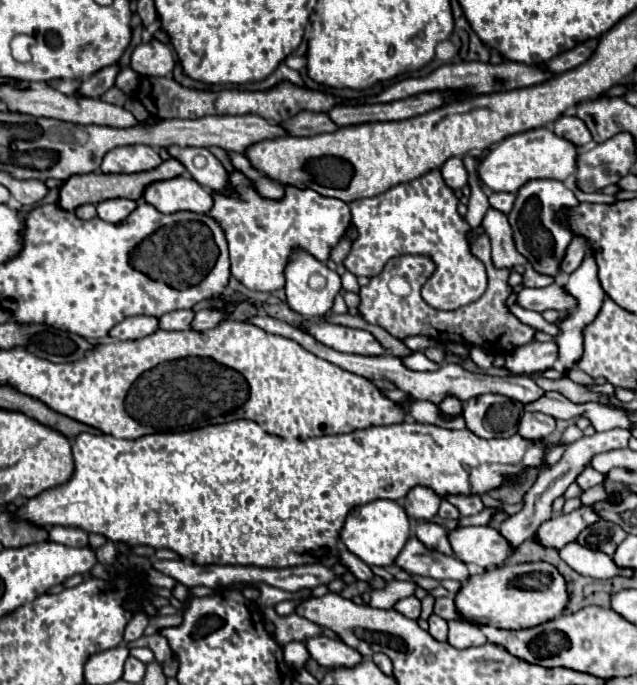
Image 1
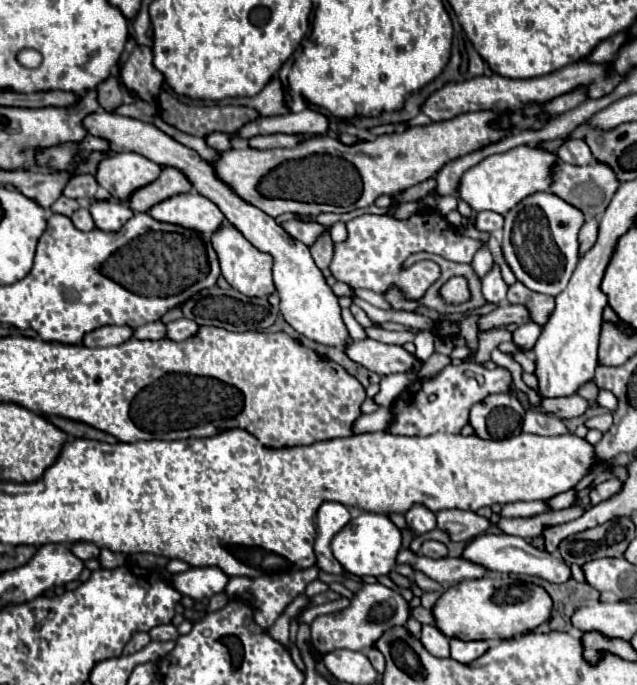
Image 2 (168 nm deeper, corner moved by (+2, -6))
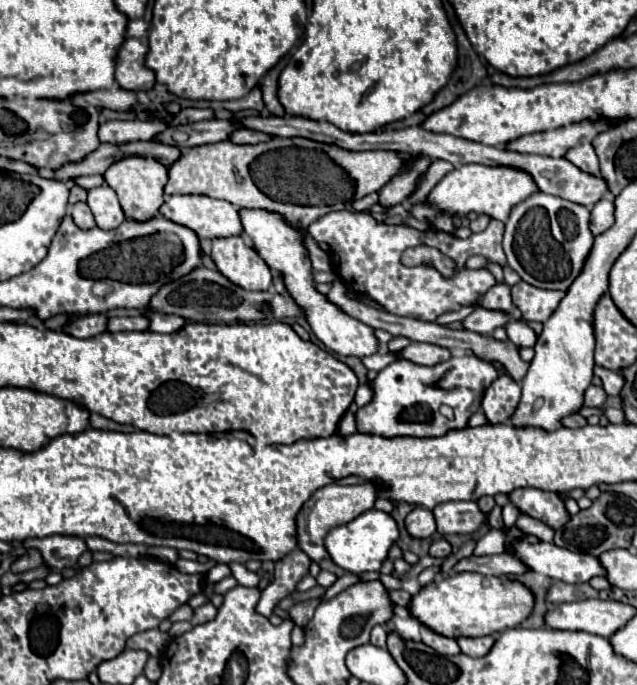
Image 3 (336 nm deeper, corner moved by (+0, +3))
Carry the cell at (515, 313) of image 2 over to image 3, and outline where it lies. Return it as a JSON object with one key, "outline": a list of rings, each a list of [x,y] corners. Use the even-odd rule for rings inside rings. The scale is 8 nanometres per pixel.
{"outline":[[[478,306],[468,318],[462,320],[462,326],[470,332],[478,332],[478,334],[492,334],[494,328],[498,326],[506,326],[506,322],[510,320],[508,314],[504,312],[492,312],[486,310],[482,306]]]}

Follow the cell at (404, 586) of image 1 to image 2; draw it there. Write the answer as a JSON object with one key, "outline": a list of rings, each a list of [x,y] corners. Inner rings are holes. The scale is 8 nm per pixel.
{"outline":[[[372,583],[364,585],[352,599],[352,605],[348,609],[342,609],[338,613],[330,615],[320,615],[314,619],[310,625],[312,629],[312,647],[318,653],[328,653],[334,649],[352,649],[352,651],[362,651],[368,645],[372,645],[386,629],[396,627],[396,625],[406,625],[410,617],[410,607],[408,601],[398,593],[382,583]]]}

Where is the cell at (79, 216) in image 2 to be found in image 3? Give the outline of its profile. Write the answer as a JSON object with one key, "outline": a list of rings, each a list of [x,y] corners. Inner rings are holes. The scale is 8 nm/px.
{"outline":[[[76,202],[76,204],[72,206],[72,210],[70,210],[70,216],[74,218],[76,226],[82,228],[82,230],[90,230],[90,228],[96,226],[94,216],[92,216],[92,212],[90,212],[90,208],[88,208],[86,202]]]}

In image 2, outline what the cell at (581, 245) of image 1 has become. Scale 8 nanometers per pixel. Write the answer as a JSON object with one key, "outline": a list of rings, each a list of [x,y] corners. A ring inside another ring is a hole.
{"outline":[[[588,221],[582,225],[578,241],[580,241],[580,257],[596,243],[596,235],[598,235],[598,221]]]}

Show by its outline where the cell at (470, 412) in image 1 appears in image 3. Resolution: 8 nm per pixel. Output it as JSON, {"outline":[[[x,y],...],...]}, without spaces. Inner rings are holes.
{"outline":[[[500,374],[484,394],[482,408],[492,424],[508,422],[520,402],[520,384],[508,374]]]}

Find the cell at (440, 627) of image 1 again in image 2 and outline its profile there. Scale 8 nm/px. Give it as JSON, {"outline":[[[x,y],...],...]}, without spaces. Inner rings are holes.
{"outline":[[[424,625],[420,641],[434,657],[450,657],[448,637],[436,625]]]}

